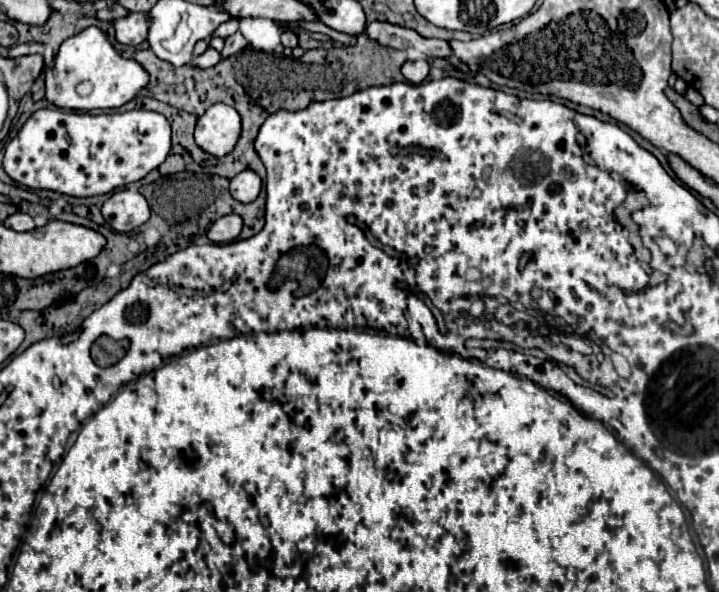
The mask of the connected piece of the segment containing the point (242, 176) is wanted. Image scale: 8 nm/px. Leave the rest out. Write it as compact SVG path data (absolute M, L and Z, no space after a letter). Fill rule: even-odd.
M250 169L238 173L236 177L230 179L230 193L232 193L232 197L236 201L252 203L258 197L260 189L262 189L260 177L254 171L250 171Z

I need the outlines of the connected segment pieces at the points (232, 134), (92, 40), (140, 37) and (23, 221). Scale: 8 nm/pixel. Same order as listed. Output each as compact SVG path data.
M214 103L196 121L194 141L200 149L214 157L228 155L238 143L242 131L242 119L234 107Z
M86 27L60 45L54 67L46 71L46 99L56 107L74 111L116 109L132 101L148 83L150 75L146 69L116 51L108 33L98 27Z
M128 13L114 21L116 39L124 45L140 45L146 39L150 29L150 15L148 13Z
M18 211L18 213L10 215L10 217L6 217L4 225L8 229L14 229L14 231L32 231L34 229L34 219L28 213Z

